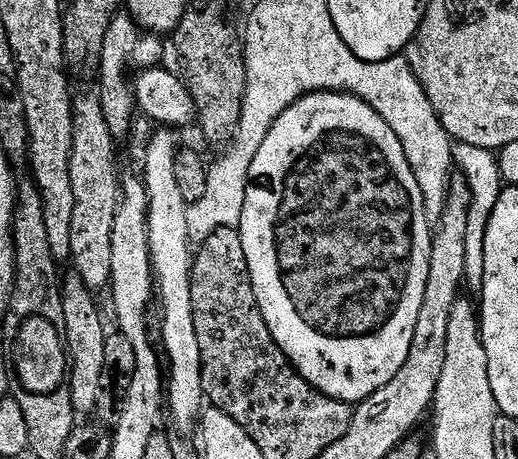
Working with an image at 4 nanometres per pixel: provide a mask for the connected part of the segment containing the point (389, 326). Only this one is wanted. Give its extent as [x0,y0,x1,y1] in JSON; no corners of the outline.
[237,94,433,404]

